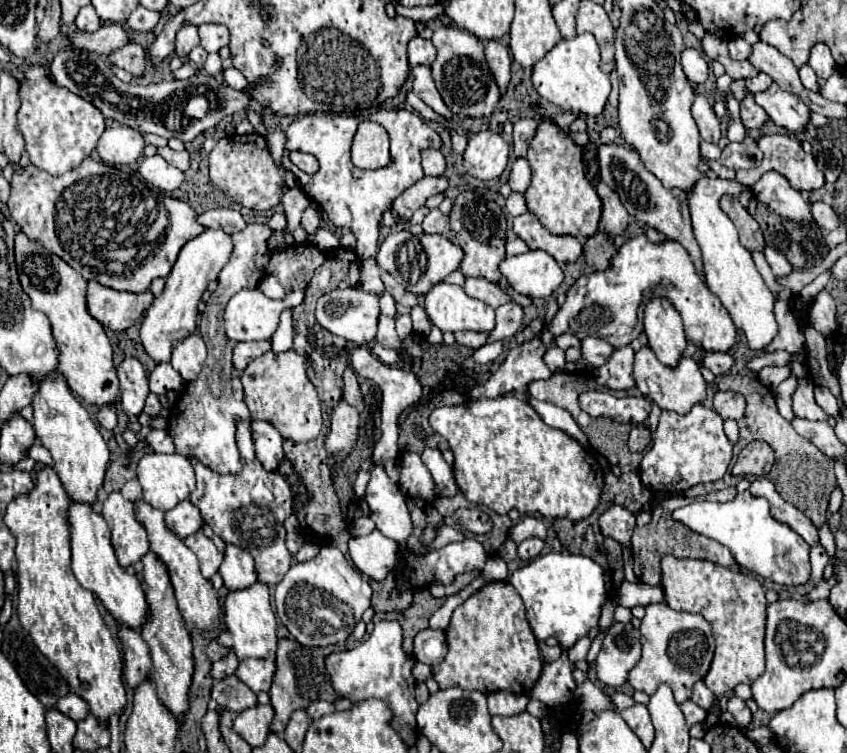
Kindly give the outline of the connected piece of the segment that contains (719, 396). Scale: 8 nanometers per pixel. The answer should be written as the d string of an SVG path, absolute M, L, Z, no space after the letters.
M718 391L714 395L714 409L722 419L740 419L746 409L746 401L742 395L732 391Z

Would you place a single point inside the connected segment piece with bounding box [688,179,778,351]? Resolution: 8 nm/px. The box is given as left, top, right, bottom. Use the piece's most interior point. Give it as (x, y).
(730, 274)

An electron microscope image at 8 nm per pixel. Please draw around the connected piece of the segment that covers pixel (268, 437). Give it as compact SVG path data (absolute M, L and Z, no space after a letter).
M252 421L252 441L256 447L256 457L266 471L274 471L284 457L282 435L268 421Z

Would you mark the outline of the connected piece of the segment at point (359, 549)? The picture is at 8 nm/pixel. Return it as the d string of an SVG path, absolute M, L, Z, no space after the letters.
M374 529L370 535L364 537L352 537L348 543L350 557L354 565L368 577L382 581L396 565L400 545L386 535L382 535L378 529Z

